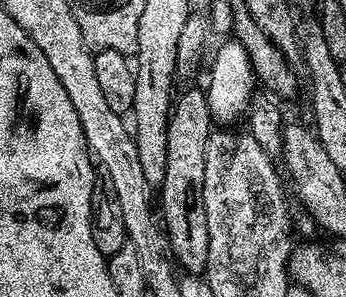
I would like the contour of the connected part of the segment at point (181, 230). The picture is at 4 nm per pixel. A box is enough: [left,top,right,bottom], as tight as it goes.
[157,87,213,274]

